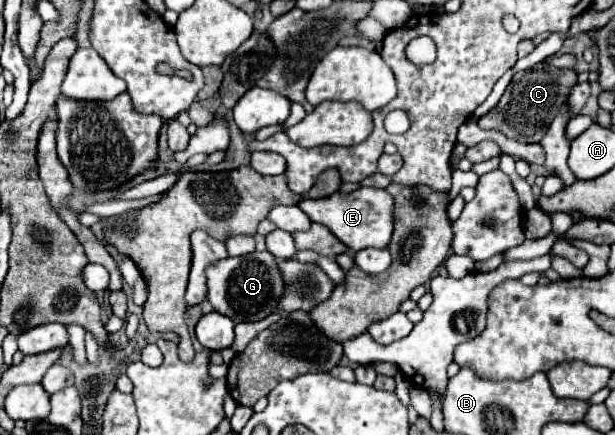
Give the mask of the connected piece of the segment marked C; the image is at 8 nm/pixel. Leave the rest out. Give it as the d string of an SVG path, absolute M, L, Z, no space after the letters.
M546 61L534 65L532 69L518 71L506 87L498 105L478 119L478 127L502 131L506 137L516 139L520 143L538 143L576 83L578 77L574 69L558 69Z

